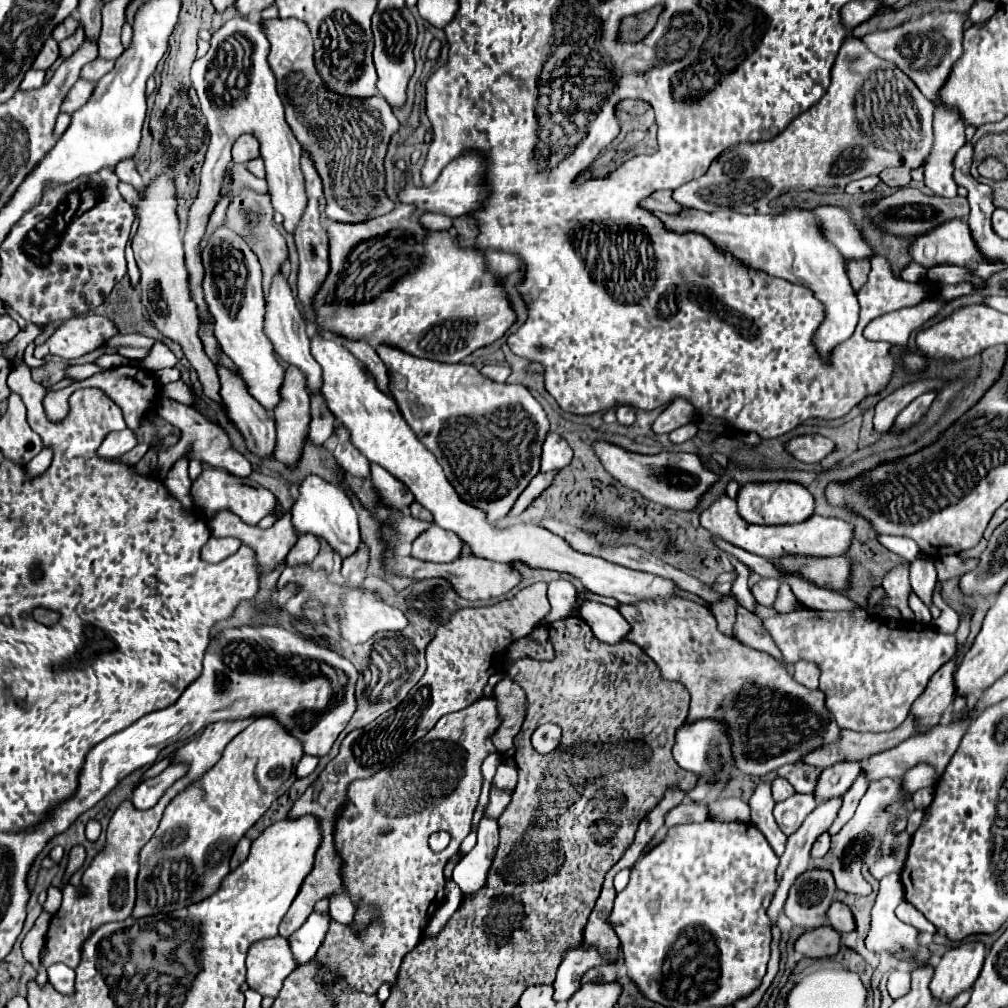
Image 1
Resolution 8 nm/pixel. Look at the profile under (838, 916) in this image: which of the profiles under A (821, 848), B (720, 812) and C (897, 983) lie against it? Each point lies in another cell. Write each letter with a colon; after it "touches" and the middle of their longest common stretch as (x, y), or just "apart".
A: apart
B: apart
C: apart

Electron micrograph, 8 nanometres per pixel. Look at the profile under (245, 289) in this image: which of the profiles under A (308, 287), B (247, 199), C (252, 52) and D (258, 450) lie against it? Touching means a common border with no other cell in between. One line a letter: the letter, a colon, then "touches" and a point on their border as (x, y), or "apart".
A: apart
B: touches (254, 253)
C: touches (202, 281)
D: touches (254, 397)

